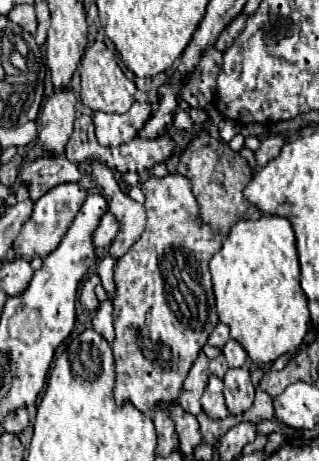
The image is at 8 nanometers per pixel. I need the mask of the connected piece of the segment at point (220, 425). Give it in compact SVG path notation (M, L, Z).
M201 412L201 414L197 414L197 420L199 420L199 424L201 424L203 442L207 442L207 444L217 444L217 440L219 440L229 428L233 428L233 426L237 426L237 424L241 422L241 416L229 414L229 416L223 418L223 420L213 420L213 418L209 418L205 412Z

